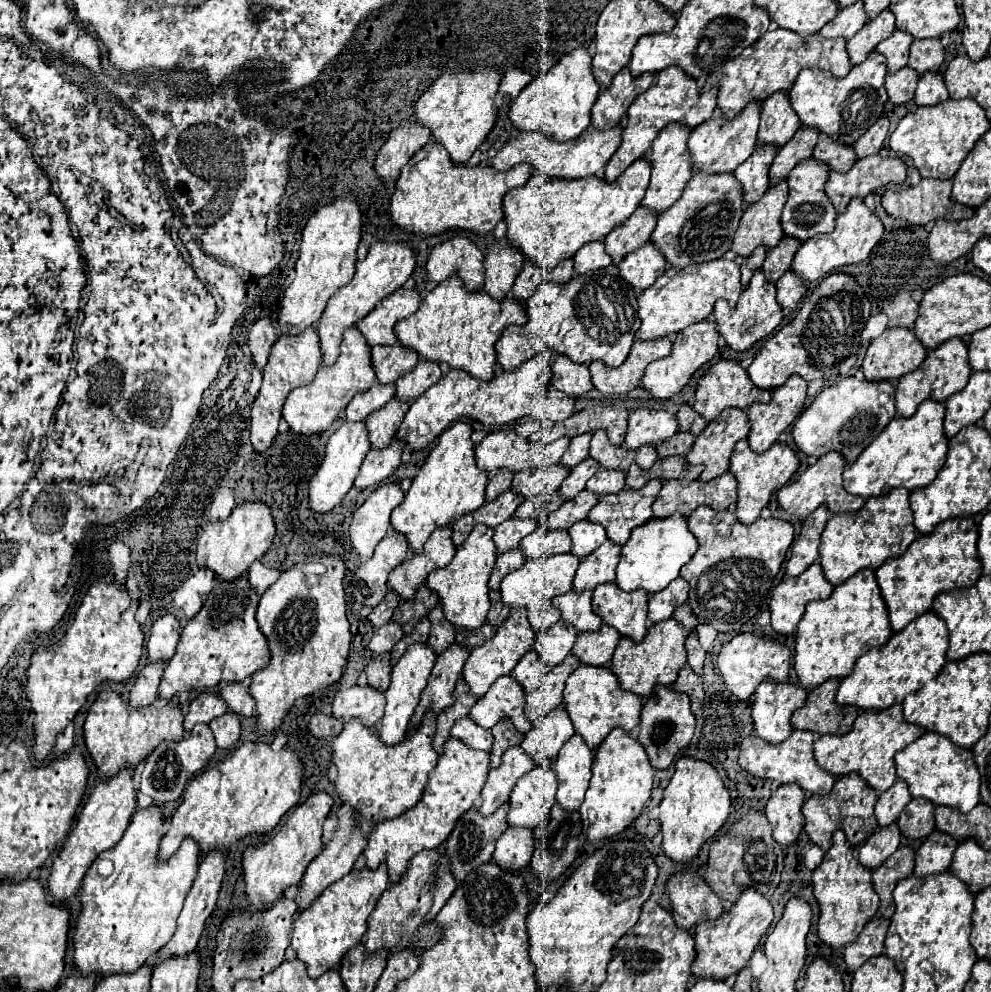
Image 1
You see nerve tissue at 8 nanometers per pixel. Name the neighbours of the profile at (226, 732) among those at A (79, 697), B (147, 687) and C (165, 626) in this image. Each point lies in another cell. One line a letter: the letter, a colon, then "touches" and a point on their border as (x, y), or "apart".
A: apart
B: apart
C: apart

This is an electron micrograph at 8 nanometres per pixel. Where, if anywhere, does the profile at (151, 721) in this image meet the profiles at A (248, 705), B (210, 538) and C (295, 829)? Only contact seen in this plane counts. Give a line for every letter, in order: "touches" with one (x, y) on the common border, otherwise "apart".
A: apart
B: apart
C: apart

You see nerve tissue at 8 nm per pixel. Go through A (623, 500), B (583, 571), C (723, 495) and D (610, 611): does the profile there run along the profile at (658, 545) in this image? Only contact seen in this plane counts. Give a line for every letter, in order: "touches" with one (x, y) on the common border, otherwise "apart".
A: touches (633, 529)
B: touches (617, 565)
C: touches (671, 515)
D: touches (630, 591)

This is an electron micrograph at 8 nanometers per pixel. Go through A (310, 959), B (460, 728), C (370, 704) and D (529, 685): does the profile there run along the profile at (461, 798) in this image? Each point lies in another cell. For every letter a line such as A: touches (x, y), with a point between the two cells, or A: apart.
A: touches (386, 869)
B: touches (468, 746)
C: apart
D: apart

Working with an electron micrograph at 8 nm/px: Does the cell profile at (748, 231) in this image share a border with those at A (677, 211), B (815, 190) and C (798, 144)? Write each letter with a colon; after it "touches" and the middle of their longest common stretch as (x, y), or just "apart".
A: touches (736, 228)
B: touches (783, 207)
C: touches (778, 183)

